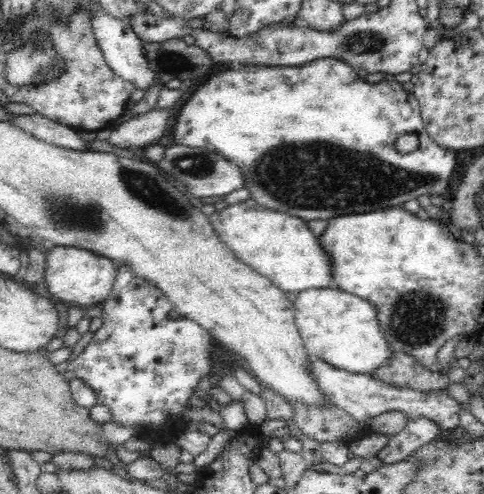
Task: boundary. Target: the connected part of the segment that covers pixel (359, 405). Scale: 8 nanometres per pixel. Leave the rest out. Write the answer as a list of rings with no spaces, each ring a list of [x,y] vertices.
[[[319,359],[310,361],[309,370],[311,370],[313,378],[317,380],[319,390],[325,394],[327,403],[343,409],[357,422],[367,424],[372,418],[377,418],[385,411],[402,411],[409,422],[424,417],[437,422],[441,430],[453,430],[460,425],[460,416],[463,411],[461,411],[459,401],[447,392],[447,387],[430,392],[421,392],[417,388],[399,388],[399,386],[393,386],[389,382],[373,378],[369,374],[351,373],[344,369],[333,368]]]

